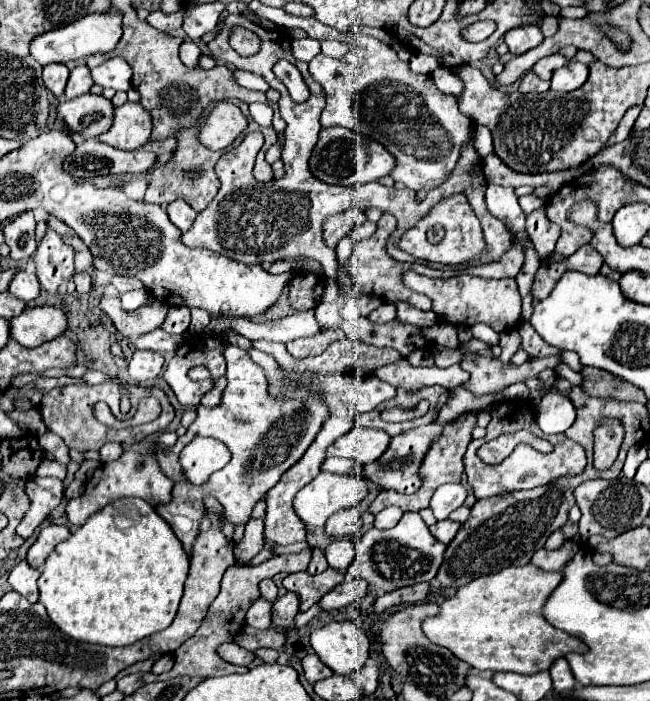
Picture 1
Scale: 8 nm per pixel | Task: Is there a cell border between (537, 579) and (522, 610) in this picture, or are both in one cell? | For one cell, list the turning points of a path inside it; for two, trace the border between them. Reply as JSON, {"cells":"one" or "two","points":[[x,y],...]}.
{"cells":"one","points":[[528,595]]}

